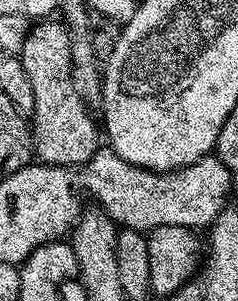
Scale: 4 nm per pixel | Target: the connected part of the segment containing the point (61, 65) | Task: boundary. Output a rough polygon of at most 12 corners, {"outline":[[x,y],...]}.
{"outline":[[39,21],[21,52],[33,151],[75,169],[101,143],[73,87],[72,34]]}

